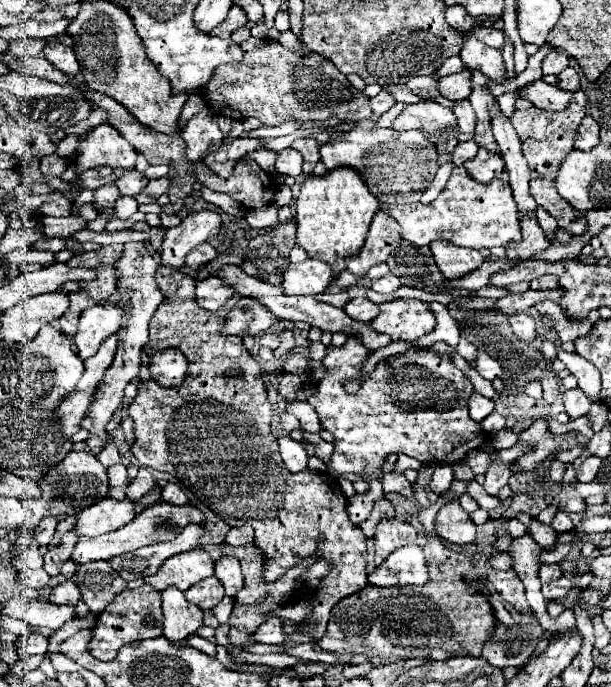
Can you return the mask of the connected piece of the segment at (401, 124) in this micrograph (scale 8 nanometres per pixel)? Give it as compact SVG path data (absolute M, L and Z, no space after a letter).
M423 100L407 106L393 122L393 130L423 130L433 140L437 154L451 154L459 144L459 128L453 112L437 102Z

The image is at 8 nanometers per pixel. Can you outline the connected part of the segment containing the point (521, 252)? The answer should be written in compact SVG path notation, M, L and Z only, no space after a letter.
M519 210L519 218L521 218L523 240L505 246L507 258L531 258L549 246L549 240L545 238L545 234L541 230L535 212L521 212Z

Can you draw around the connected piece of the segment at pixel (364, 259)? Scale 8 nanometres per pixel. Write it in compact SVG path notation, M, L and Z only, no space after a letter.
M379 210L373 216L373 222L361 252L347 260L347 270L355 276L367 274L371 266L385 262L389 254L399 246L399 242L401 242L401 226L391 216L385 216L385 212Z

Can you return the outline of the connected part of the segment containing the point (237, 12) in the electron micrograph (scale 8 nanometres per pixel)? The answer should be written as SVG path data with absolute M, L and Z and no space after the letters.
M233 6L233 8L229 10L227 18L225 18L219 26L215 26L215 28L211 30L211 36L229 38L237 28L241 28L241 26L245 26L245 24L247 24L247 16L245 16L245 12L243 12L239 6Z

